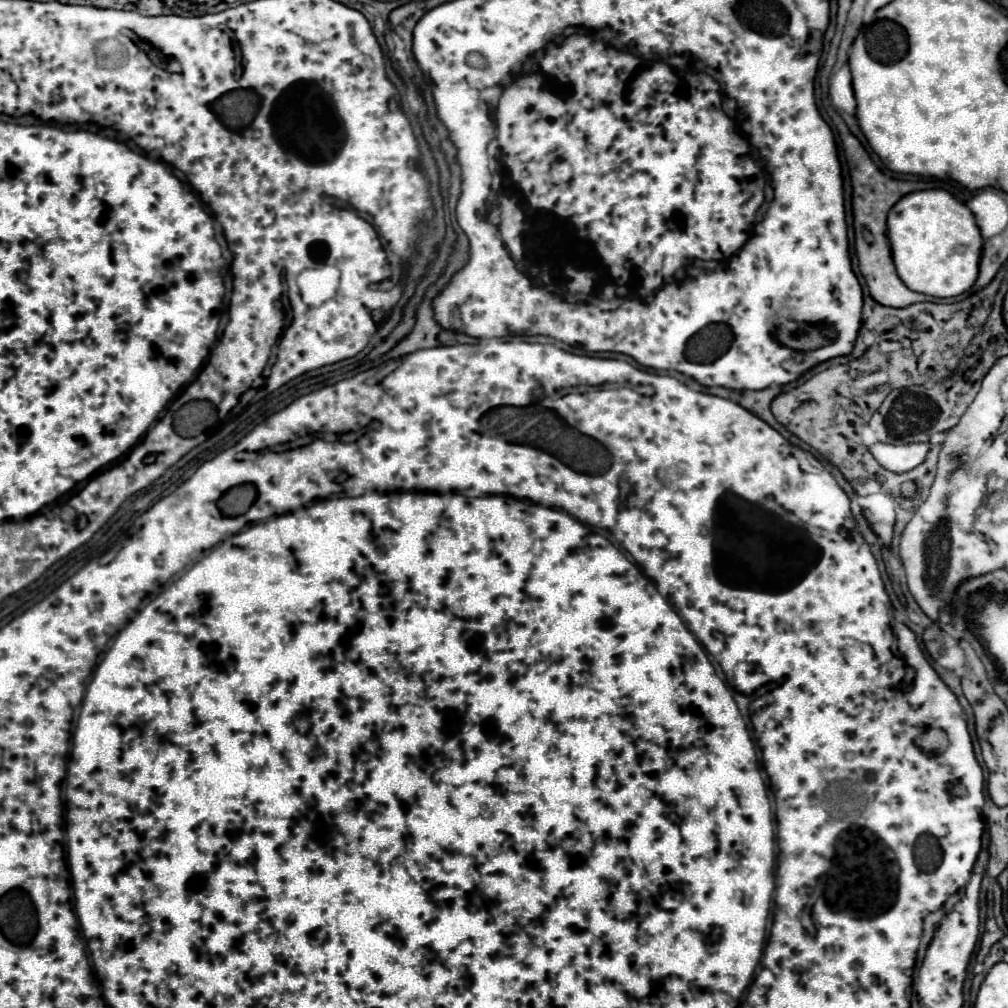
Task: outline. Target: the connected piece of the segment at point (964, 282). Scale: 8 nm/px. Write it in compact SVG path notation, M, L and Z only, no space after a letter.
M946 190L910 192L888 214L888 238L898 276L914 292L950 298L966 292L978 276L982 236L972 212Z

